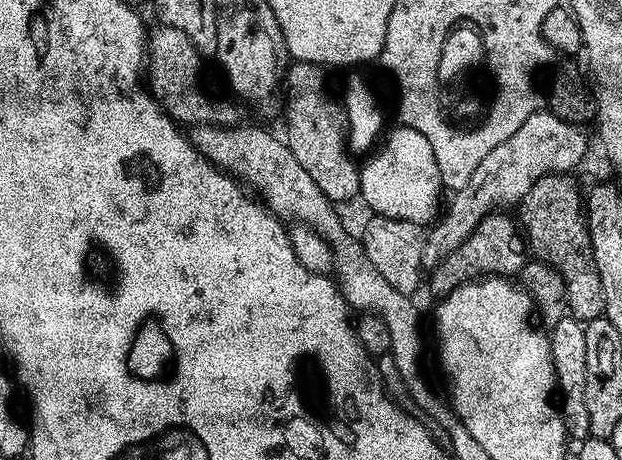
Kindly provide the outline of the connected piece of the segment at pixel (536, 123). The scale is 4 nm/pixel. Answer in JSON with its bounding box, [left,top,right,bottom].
[421,109,588,269]

